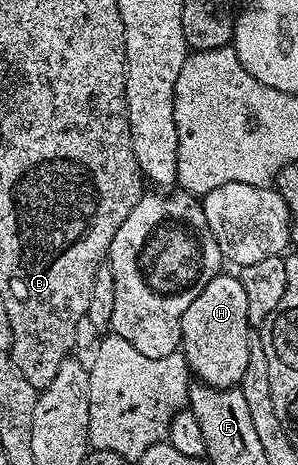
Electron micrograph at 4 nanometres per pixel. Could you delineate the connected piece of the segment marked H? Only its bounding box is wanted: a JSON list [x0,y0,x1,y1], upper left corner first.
[181,273,251,387]

